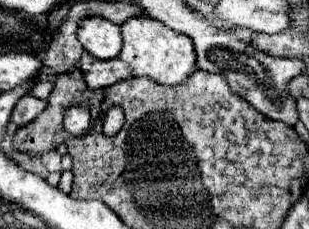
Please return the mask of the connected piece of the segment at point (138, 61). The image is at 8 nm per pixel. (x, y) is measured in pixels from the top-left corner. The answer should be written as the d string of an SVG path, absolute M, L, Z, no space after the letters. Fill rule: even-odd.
M131 17L123 23L123 35L125 35L125 45L115 59L101 61L87 51L81 55L79 69L89 89L93 91L105 89L121 79L141 77L141 75L147 75L161 85L173 87L173 85L181 85L181 81L187 81L189 75L195 71L197 57L191 39L183 33L169 29L161 21L153 21L151 17Z

